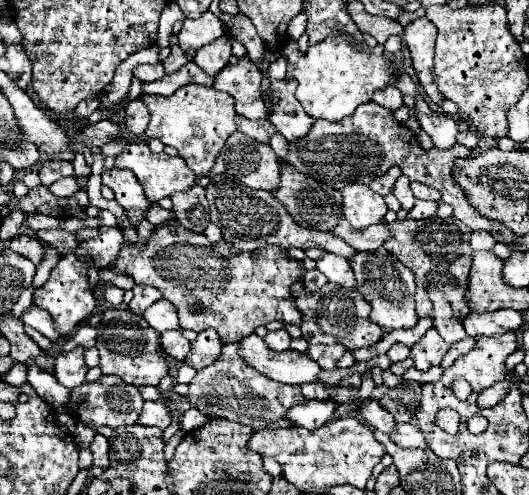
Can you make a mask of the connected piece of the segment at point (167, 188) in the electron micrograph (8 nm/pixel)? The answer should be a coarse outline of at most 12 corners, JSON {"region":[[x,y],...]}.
{"region":[[128,143],[116,169],[130,169],[152,203],[188,191],[184,159]]}

